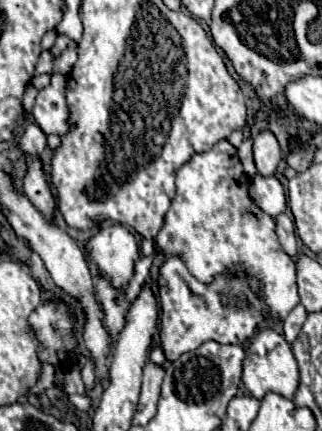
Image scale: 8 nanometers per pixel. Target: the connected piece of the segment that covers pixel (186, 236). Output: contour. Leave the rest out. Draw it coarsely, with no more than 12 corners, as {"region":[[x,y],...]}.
{"region":[[229,141],[177,171],[155,241],[209,283],[263,283],[271,319],[299,305],[295,263],[247,193]]}

